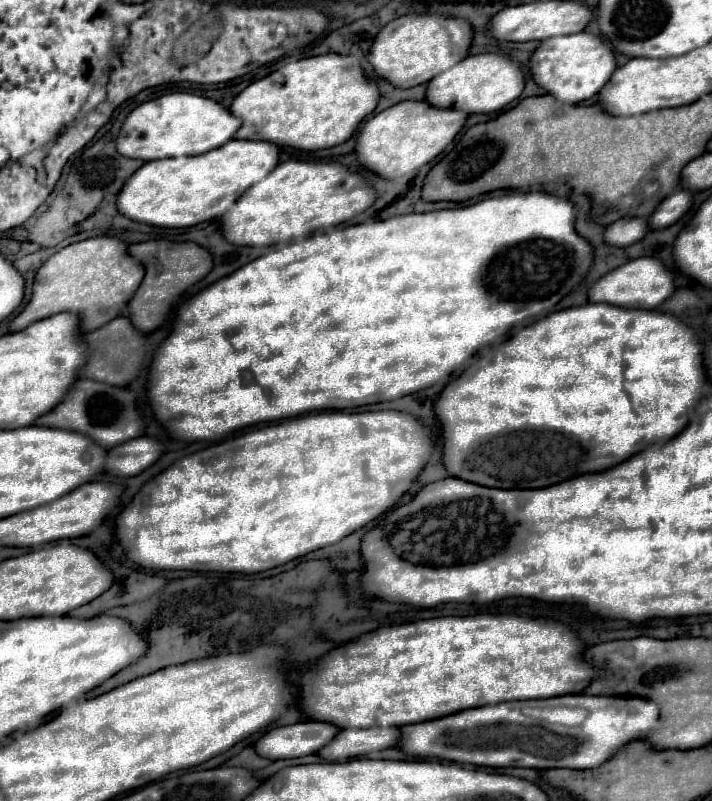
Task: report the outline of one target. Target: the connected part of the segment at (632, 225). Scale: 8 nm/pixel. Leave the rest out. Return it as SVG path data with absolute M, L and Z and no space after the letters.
M621 218L605 230L605 242L611 246L629 246L639 242L649 232L649 226L643 218Z

